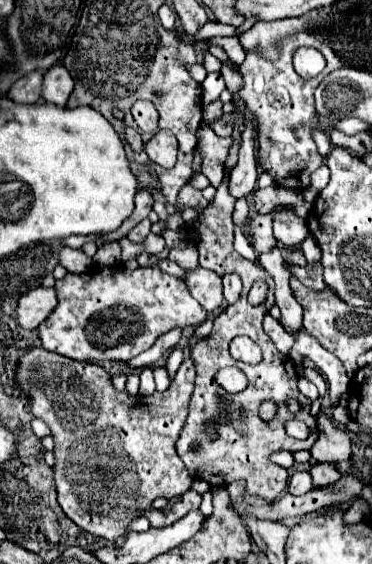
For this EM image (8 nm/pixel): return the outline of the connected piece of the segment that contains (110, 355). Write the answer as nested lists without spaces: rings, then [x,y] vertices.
[[[93,268],[83,274],[67,274],[63,280],[55,282],[57,292],[57,308],[53,308],[51,316],[43,324],[39,324],[39,340],[45,350],[57,352],[61,356],[73,360],[131,360],[139,352],[153,346],[153,342],[169,332],[171,328],[187,328],[205,322],[207,312],[203,306],[189,294],[183,278],[175,278],[171,274],[161,272],[159,268]]]

